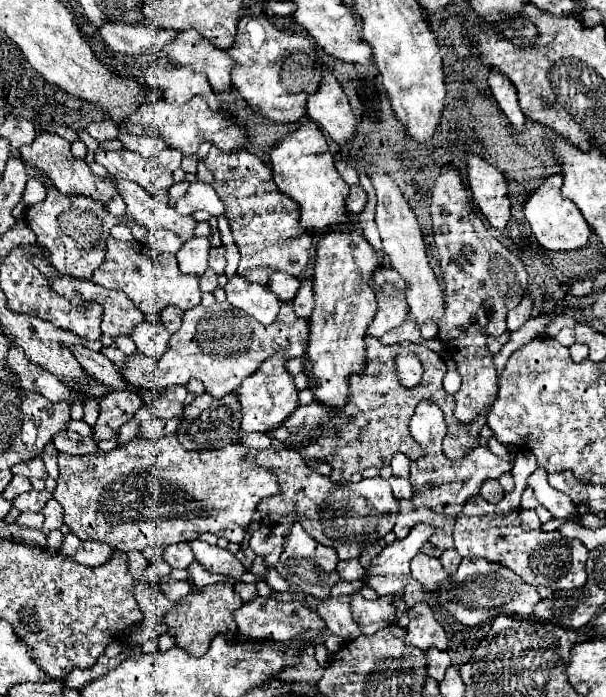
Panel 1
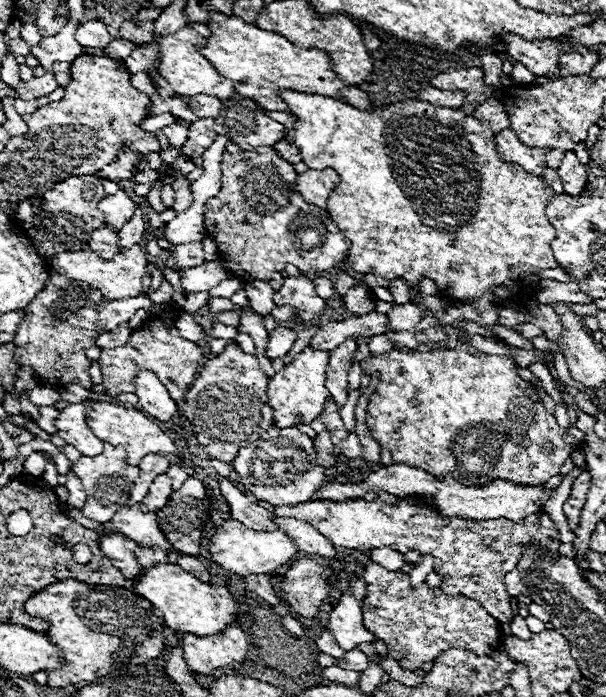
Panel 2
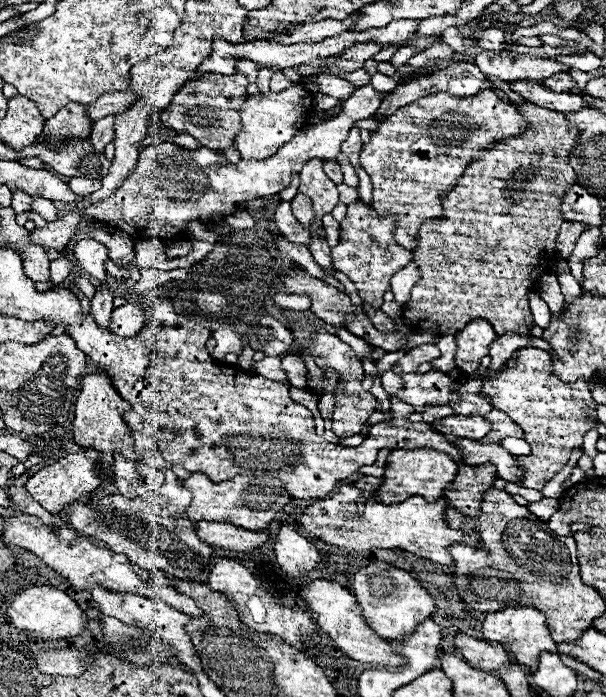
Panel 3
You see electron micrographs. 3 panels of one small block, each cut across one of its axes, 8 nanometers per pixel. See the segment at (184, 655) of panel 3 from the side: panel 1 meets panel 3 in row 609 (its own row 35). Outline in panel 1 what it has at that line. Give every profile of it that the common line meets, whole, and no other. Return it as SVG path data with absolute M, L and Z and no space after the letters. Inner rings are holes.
M106 22L98 28L106 46L116 52L146 52L148 48L160 50L168 40L174 38L174 30L148 28L144 24L122 24Z

